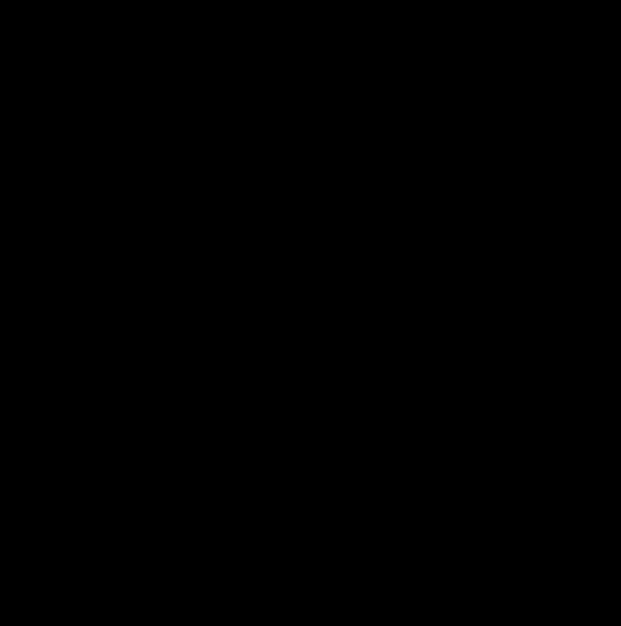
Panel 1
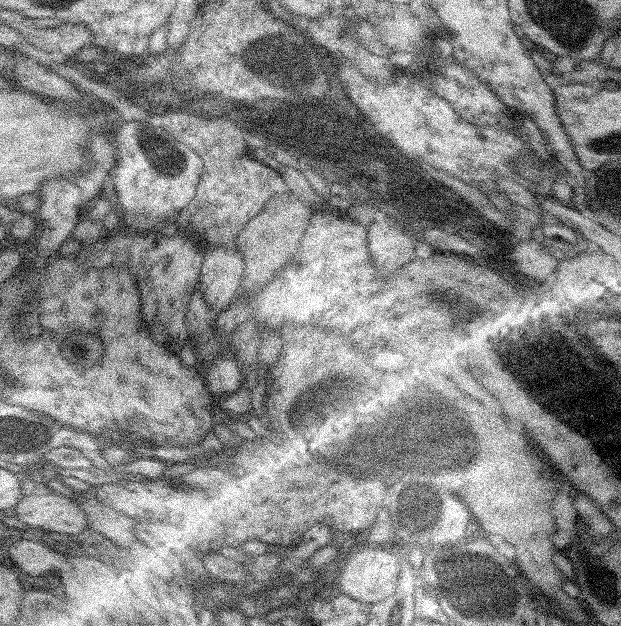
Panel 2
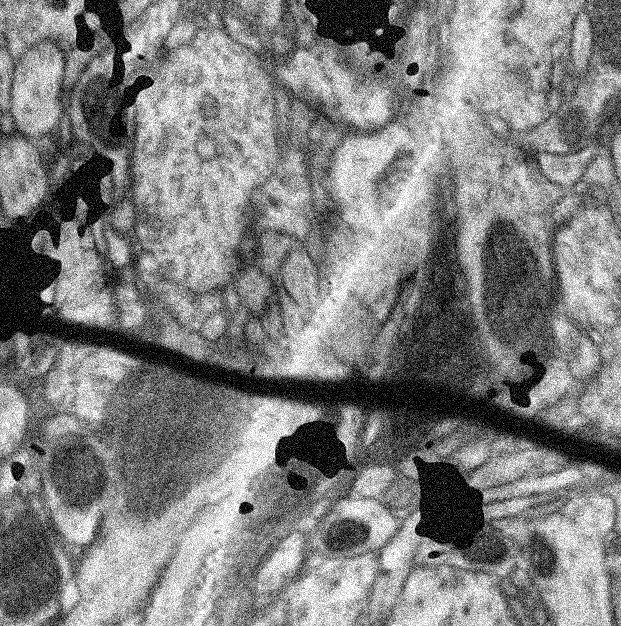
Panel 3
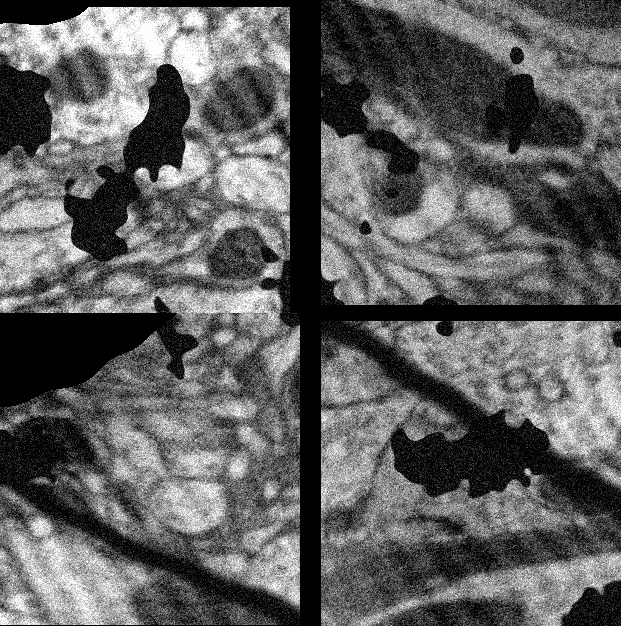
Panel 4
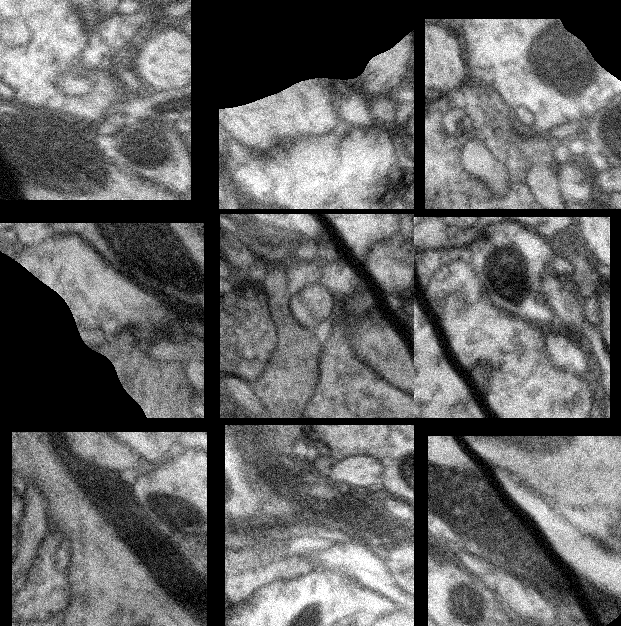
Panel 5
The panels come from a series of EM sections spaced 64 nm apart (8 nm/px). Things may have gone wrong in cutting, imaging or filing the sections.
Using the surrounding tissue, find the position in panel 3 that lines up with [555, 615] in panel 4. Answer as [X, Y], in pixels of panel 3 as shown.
[498, 179]

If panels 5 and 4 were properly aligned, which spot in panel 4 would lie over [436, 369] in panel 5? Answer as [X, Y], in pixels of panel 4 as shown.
[555, 419]

